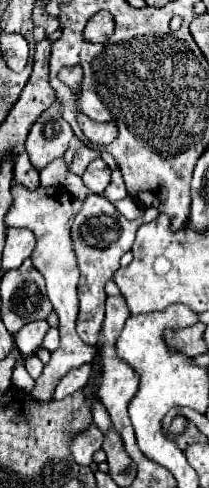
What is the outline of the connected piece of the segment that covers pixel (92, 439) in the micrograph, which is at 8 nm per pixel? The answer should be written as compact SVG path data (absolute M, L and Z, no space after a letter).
M91 423L83 433L79 433L69 449L71 449L71 455L73 459L79 463L79 465L89 465L93 461L93 453L97 449L101 449L101 443L103 443L103 433L97 429L95 423Z

